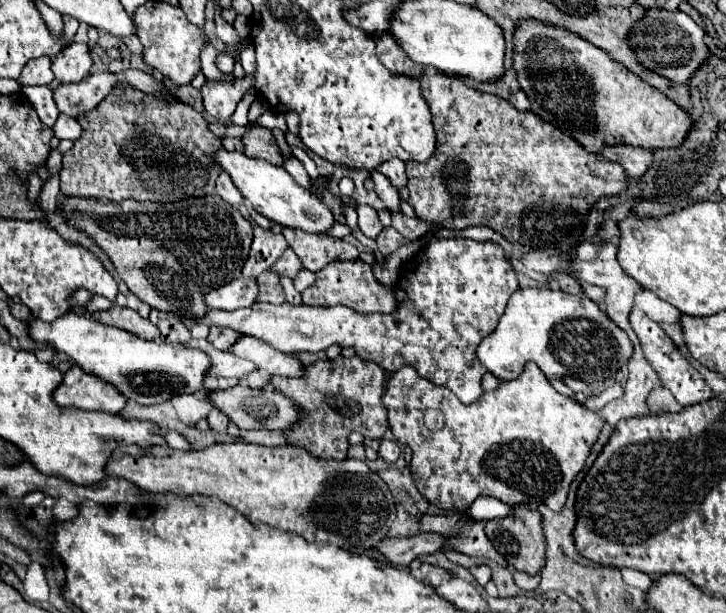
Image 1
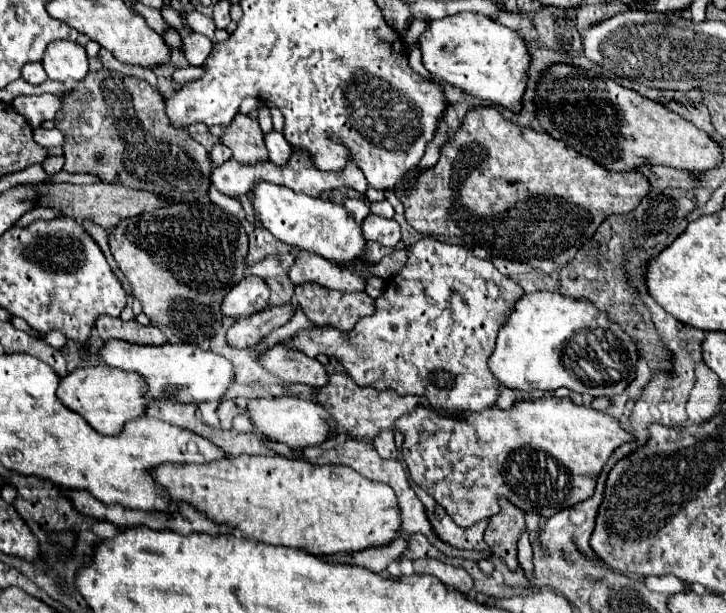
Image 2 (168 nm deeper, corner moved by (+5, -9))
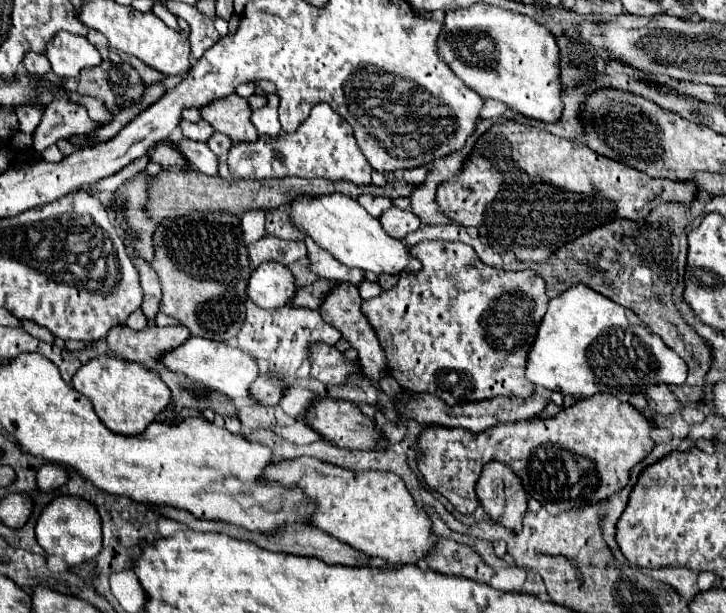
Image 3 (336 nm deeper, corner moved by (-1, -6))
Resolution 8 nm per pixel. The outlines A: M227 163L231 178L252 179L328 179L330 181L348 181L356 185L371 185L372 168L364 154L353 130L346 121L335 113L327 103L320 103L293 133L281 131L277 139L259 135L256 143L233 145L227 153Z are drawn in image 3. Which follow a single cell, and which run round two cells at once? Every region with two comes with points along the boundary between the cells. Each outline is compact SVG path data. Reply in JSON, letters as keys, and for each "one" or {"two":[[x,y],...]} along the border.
{"A":"one"}

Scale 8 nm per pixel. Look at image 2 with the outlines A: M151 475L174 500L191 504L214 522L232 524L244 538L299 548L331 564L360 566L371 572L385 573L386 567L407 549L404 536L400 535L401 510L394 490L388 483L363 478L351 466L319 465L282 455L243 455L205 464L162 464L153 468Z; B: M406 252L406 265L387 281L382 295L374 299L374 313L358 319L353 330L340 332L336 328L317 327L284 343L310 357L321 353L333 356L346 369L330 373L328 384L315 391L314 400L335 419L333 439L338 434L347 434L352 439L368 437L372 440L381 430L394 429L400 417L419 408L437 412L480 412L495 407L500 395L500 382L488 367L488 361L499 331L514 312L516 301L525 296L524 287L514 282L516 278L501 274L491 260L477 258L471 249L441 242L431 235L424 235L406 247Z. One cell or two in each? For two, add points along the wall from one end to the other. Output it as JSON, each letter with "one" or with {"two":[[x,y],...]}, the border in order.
{"A":{"two":[[400,535],[385,545],[318,556]]},"B":{"two":[[344,372],[362,386],[379,390],[392,389],[400,395],[422,395],[431,408]]}}

